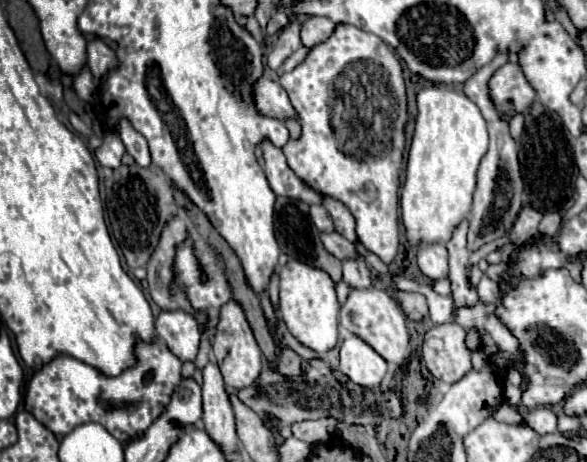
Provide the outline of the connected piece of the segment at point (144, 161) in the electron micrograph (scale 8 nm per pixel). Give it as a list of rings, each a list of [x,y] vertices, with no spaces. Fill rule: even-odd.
[[[121,122],[119,136],[127,148],[127,154],[131,154],[139,166],[151,164],[151,156],[149,156],[149,148],[147,148],[145,138],[137,130],[133,130],[133,126],[129,122]]]

